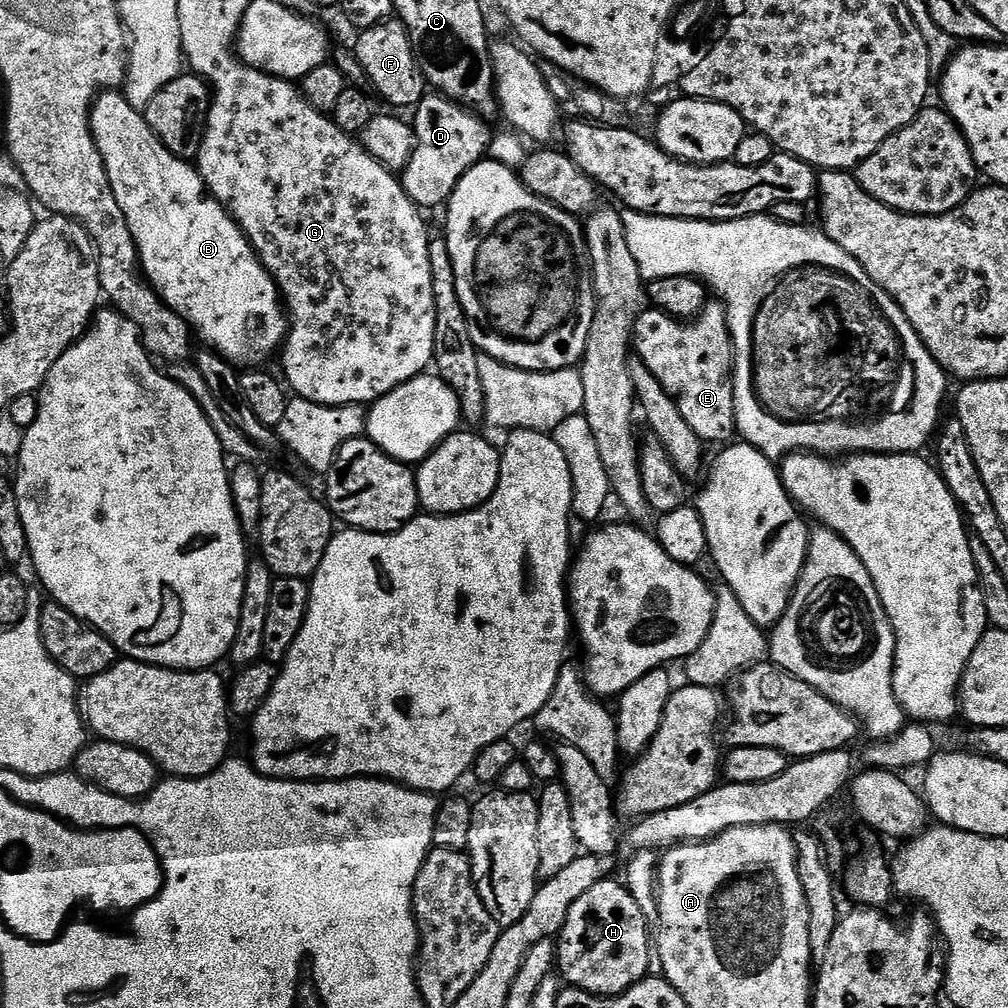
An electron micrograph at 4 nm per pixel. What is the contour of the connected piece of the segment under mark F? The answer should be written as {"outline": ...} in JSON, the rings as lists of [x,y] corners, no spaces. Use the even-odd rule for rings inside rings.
{"outline":[[[389,18],[373,28],[363,29],[359,35],[354,55],[362,66],[365,81],[369,85],[372,83],[371,91],[376,91],[386,103],[393,104],[396,108],[415,109],[426,95],[426,81],[414,58],[412,43],[403,24],[399,19]]]}

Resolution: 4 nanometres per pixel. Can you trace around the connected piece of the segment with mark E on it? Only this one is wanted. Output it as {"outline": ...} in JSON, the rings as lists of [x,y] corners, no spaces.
{"outline":[[[705,304],[694,322],[681,322],[659,310],[641,311],[636,320],[634,352],[677,404],[698,439],[720,446],[737,435],[732,385],[734,353],[723,304]]]}

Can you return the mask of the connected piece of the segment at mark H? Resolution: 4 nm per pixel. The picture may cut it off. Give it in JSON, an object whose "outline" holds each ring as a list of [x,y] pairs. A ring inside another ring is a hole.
{"outline":[[[609,878],[590,886],[574,906],[570,906],[556,944],[556,963],[565,985],[580,988],[591,996],[621,996],[630,986],[640,983],[648,976],[648,954],[650,951],[650,924],[642,914],[638,902],[634,902],[627,887],[620,888]]]}

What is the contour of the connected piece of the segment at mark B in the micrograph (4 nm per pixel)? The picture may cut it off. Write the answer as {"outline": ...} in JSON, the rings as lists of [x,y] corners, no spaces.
{"outline":[[[109,90],[101,92],[95,97],[94,103],[90,108],[90,127],[92,130],[92,141],[96,144],[96,148],[100,151],[100,157],[104,163],[104,169],[108,175],[110,186],[114,190],[114,198],[118,202],[118,206],[122,210],[122,214],[126,218],[126,226],[130,230],[130,234],[136,243],[136,254],[138,257],[139,267],[142,269],[142,276],[150,285],[152,291],[157,292],[167,308],[174,310],[185,320],[197,337],[200,336],[205,340],[207,347],[215,352],[222,360],[227,360],[233,366],[239,366],[244,370],[252,370],[257,366],[264,366],[268,359],[277,355],[278,349],[284,341],[286,335],[286,322],[282,309],[282,298],[278,293],[275,283],[271,276],[264,271],[263,265],[259,262],[259,257],[253,251],[248,239],[235,221],[228,215],[223,207],[212,196],[209,196],[208,189],[204,187],[204,183],[200,178],[199,172],[187,159],[181,158],[173,154],[170,150],[166,150],[160,145],[158,139],[150,130],[150,126],[144,121],[143,115],[137,109],[129,106],[127,99],[119,91]]]}

